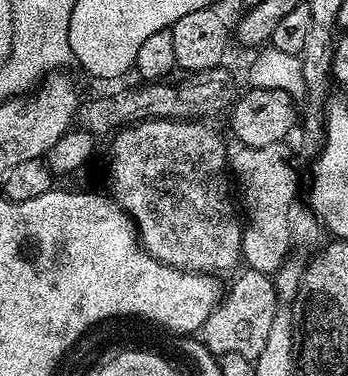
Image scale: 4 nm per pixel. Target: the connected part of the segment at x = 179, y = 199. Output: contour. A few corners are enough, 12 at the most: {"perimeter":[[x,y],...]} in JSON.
{"perimeter":[[196,119],[111,138],[108,193],[154,259],[241,262],[228,148]]}

